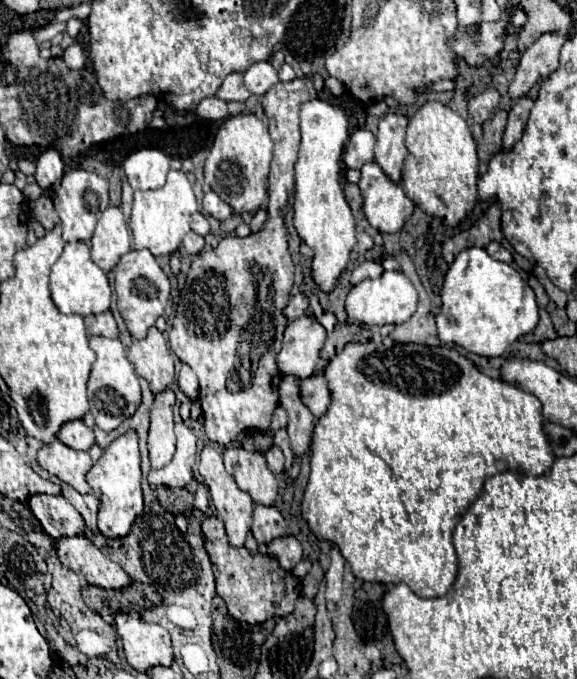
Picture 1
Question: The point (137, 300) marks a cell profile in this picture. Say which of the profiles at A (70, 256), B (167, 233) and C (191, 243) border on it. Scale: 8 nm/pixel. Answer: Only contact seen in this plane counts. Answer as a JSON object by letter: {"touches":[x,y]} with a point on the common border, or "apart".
{"A":{"touches":[112,291]},"B":{"touches":[146,249]},"C":"apart"}

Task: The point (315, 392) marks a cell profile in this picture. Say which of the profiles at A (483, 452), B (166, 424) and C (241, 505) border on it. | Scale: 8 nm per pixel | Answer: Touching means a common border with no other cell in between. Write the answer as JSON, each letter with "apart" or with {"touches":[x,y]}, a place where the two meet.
{"A":{"touches":[328,391]},"B":"apart","C":"apart"}

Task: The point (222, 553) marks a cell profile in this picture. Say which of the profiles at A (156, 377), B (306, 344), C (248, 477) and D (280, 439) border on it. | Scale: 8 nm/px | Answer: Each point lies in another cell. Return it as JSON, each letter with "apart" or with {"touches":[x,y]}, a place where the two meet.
{"A":"apart","B":"apart","C":"apart","D":"apart"}

